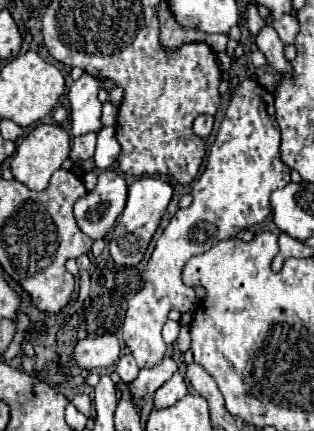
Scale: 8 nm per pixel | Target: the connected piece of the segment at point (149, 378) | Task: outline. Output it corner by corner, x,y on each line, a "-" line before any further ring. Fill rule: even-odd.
165,358
155,368
143,368
139,376
127,386
129,394
133,398
149,398
161,384
165,384
165,380
169,380
169,376
173,376
173,372
177,372
177,364
173,358

